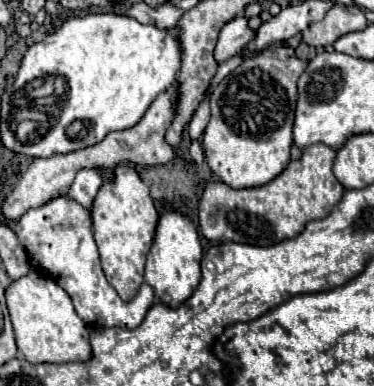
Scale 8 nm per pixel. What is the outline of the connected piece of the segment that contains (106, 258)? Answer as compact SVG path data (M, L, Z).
M116 166L114 174L116 178L112 182L106 180L94 200L92 224L106 280L114 286L118 296L128 302L136 296L144 282L144 264L154 240L158 210L150 196L150 188L140 180L136 170L128 166Z

